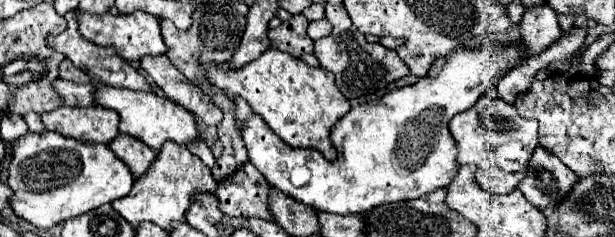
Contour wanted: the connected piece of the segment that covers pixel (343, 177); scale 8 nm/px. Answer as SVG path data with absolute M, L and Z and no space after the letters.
M486 40L480 48L460 48L450 52L448 56L434 60L432 68L428 70L428 76L420 78L416 84L396 88L384 94L380 100L360 104L332 126L330 140L338 152L336 162L328 162L318 150L312 148L290 148L264 124L260 116L252 114L248 118L248 124L244 124L242 132L248 158L272 186L304 202L310 208L332 214L360 214L380 204L420 198L432 190L444 188L456 174L458 148L452 142L452 134L448 132L450 118L458 112L472 108L482 94L486 94L492 86L500 82L500 76L508 68L516 68L516 64L522 64L526 58L528 50L524 50L522 40L506 46L494 46L490 40Z

